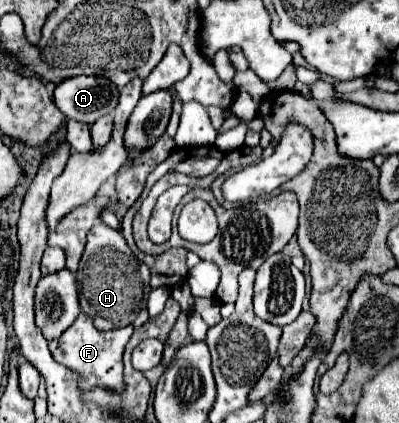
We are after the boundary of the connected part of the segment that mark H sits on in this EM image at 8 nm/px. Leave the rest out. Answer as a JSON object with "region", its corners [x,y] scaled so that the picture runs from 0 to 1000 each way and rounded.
{"region":[[[238,530],[218,553],[218,582],[193,638],[193,681],[203,738],[218,742],[243,780],[288,780],[323,771],[343,742],[368,728],[378,695],[378,643],[318,582],[313,563],[268,530]]]}

